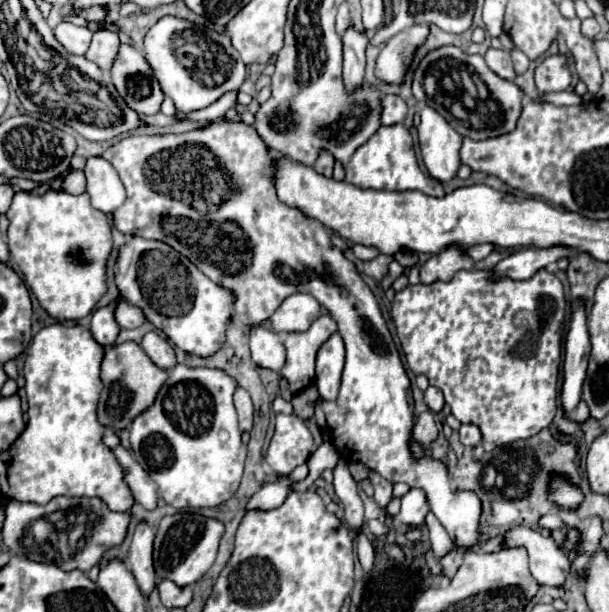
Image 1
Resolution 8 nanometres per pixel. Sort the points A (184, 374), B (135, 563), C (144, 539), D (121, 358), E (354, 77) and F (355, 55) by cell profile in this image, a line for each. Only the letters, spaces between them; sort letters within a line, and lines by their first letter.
A
B C
D
E F

